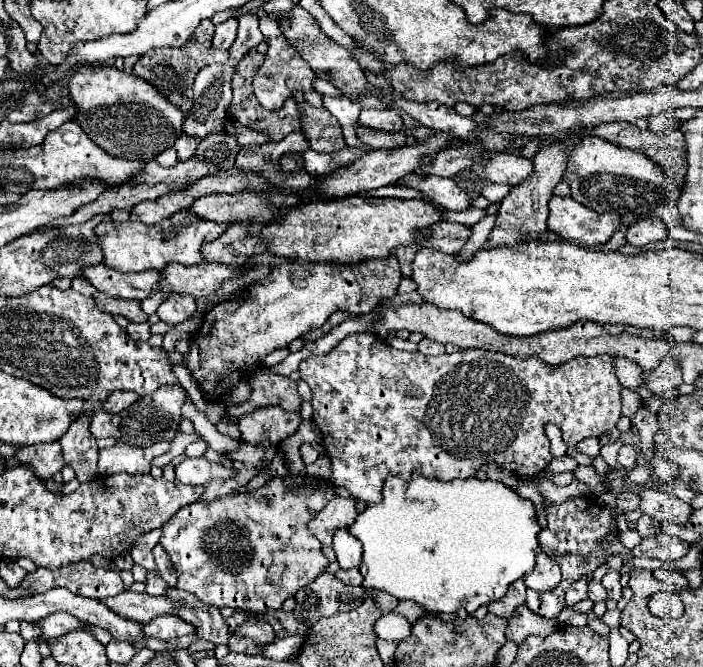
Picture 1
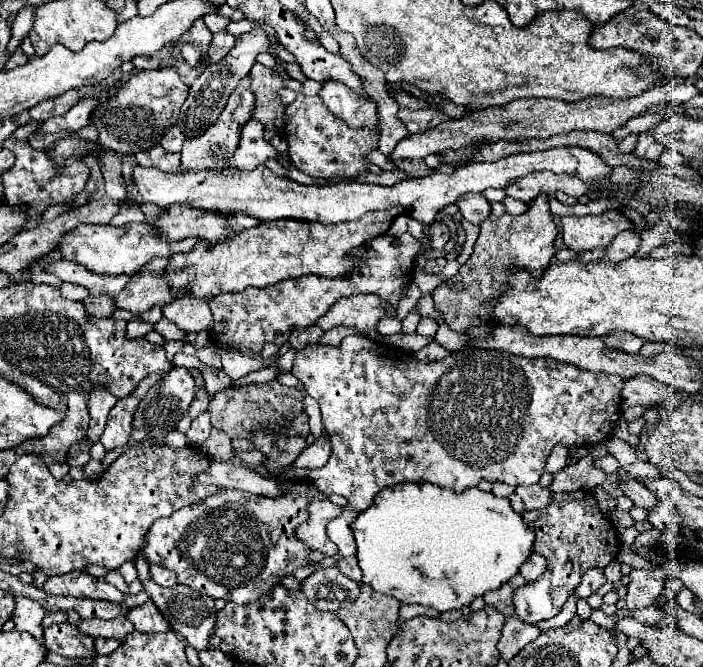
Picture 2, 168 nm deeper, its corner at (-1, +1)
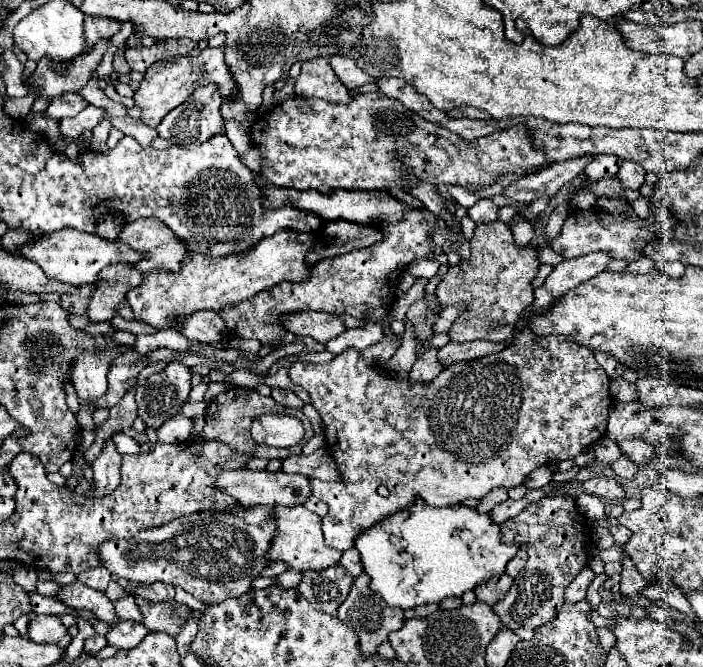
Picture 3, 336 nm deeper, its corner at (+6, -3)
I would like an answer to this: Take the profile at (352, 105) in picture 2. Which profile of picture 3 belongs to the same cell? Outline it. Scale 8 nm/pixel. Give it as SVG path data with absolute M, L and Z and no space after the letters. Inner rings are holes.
M326 58L306 60L296 80L296 94L304 98L322 98L332 104L352 102L350 90L336 78Z

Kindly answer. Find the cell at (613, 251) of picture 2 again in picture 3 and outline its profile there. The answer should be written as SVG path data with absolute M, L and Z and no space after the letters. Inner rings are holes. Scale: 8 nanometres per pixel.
M592 252L560 262L546 282L534 290L534 304L516 324L516 342L512 346L498 354L456 362L428 384L412 378L398 380L382 366L364 360L356 348L346 348L326 364L296 362L290 366L290 380L310 394L312 406L324 422L326 448L332 450L340 474L340 482L310 478L312 494L330 506L330 512L322 518L326 546L340 552L350 550L360 526L372 526L384 516L410 506L416 496L422 496L430 506L452 506L468 498L484 498L492 488L516 488L524 484L528 474L538 466L574 460L606 434L608 410L614 398L608 388L610 378L600 370L594 354L564 336L538 338L526 324L528 316L542 312L576 284L604 272L610 260L612 256L608 252ZM380 484L384 484L388 492L380 494Z

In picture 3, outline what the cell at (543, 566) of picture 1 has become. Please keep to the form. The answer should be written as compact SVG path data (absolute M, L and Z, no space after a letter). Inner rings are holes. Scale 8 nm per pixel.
M520 550L520 552L508 562L508 570L506 570L506 574L508 574L510 578L516 578L524 566L526 566L526 552Z

